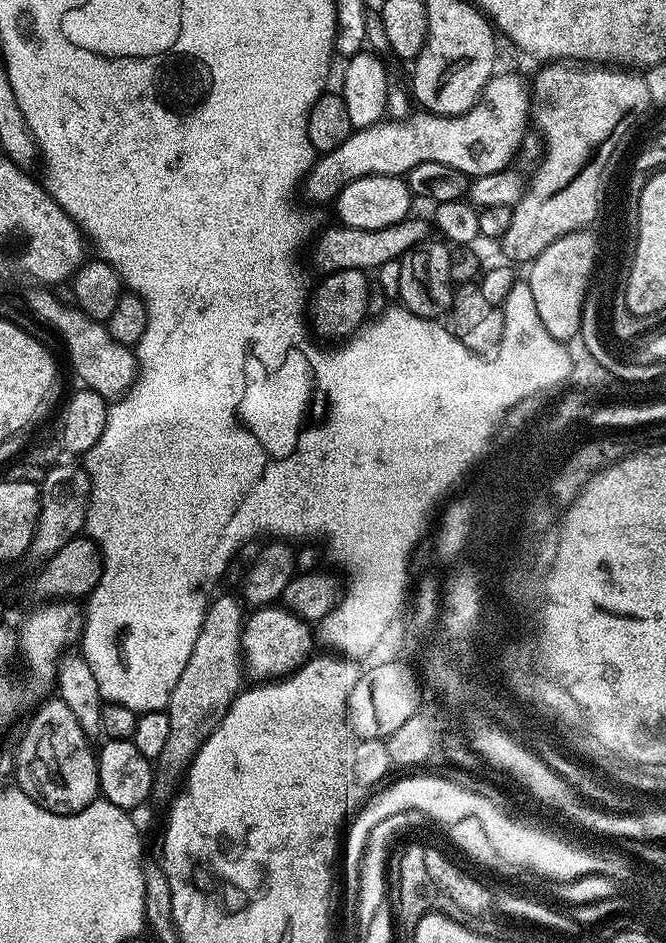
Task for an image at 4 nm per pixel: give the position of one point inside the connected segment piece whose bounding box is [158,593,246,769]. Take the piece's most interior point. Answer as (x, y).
(211, 681)

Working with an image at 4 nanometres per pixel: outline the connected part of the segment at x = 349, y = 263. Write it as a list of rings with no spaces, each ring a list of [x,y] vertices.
[[[415,218],[400,220],[382,230],[335,227],[326,229],[312,244],[312,264],[320,271],[320,274],[354,270],[355,268],[361,270],[381,268],[386,262],[399,260],[406,254],[406,250],[410,250],[410,246],[429,239],[430,236],[429,221],[427,224],[426,221],[415,220]]]

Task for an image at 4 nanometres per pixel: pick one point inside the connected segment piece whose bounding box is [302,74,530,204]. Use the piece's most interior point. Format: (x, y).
(481, 141)

